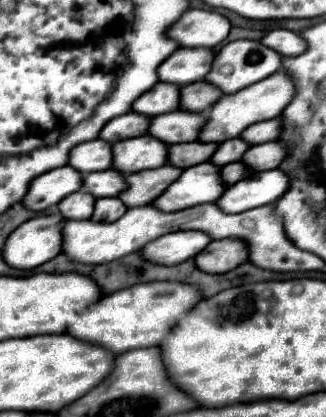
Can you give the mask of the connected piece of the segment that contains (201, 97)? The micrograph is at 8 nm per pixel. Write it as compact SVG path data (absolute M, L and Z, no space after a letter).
M200 80L188 86L182 86L180 90L180 108L188 112L206 112L222 98L222 90L214 84Z

